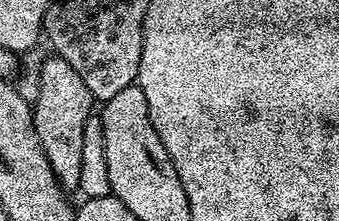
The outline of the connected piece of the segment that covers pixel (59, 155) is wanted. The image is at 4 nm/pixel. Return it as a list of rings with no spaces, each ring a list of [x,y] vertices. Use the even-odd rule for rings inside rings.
[[[50,54],[40,64],[38,96],[32,101],[32,107],[36,138],[40,138],[44,154],[48,154],[48,166],[52,166],[52,174],[56,174],[63,192],[77,193],[80,186],[80,149],[84,146],[84,126],[96,112],[94,96],[88,86],[84,86],[84,78],[80,78],[80,74],[76,74],[76,70],[72,70],[64,58]]]

